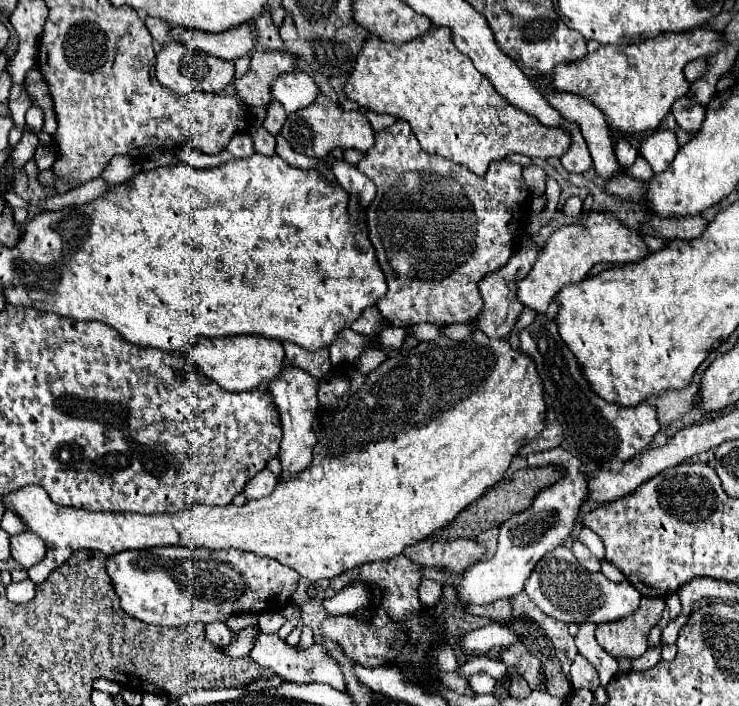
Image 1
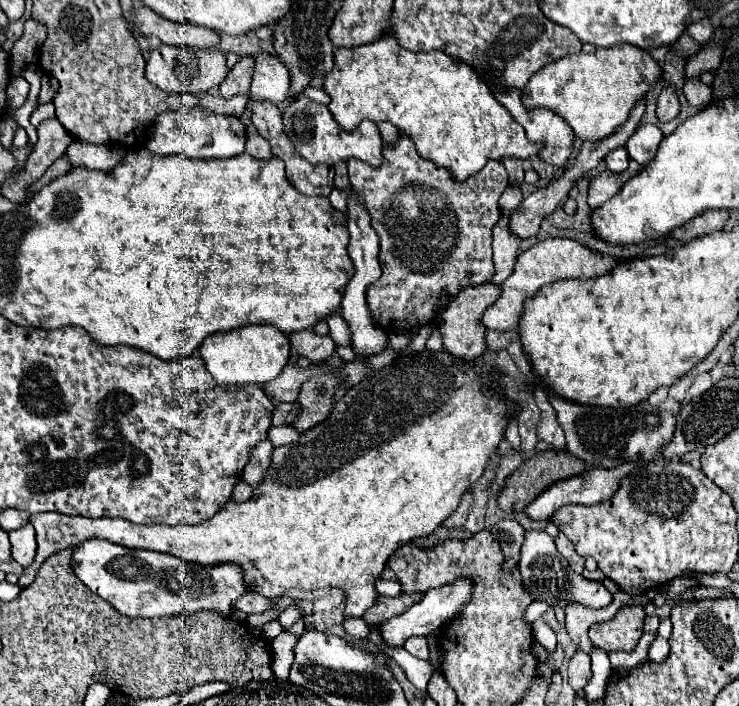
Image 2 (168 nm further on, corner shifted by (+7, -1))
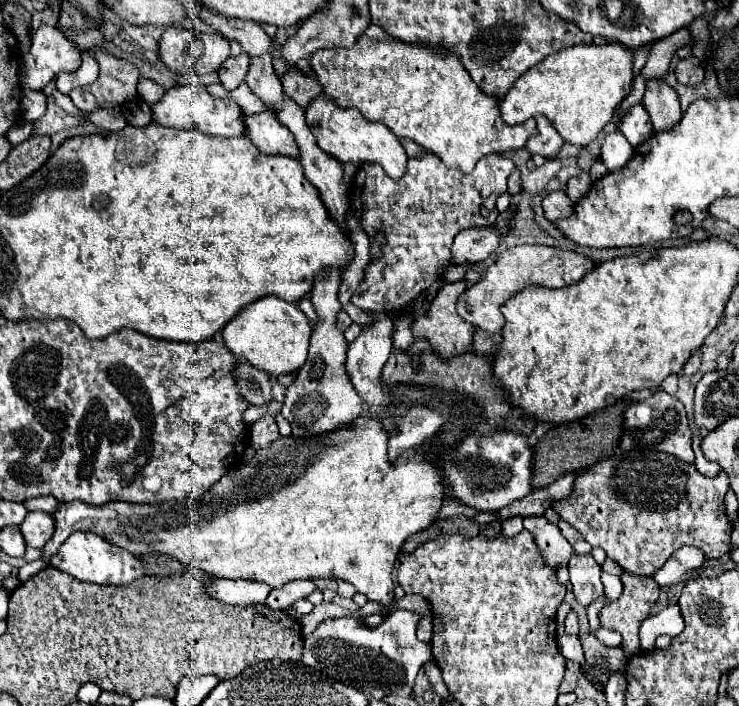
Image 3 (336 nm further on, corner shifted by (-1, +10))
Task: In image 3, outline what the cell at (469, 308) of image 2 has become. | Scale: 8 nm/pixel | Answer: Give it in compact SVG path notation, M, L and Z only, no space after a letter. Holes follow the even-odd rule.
M457 281L457 283L449 283L445 285L437 297L433 299L431 303L431 309L417 317L411 325L411 331L413 331L413 337L427 337L431 341L431 347L439 353L439 357L443 359L449 359L449 357L457 357L457 355L463 355L467 353L471 347L471 341L473 341L473 333L475 333L475 325L469 325L465 321L461 321L461 317L457 317L457 301L459 297L465 293L465 289L469 287L469 283L465 281Z

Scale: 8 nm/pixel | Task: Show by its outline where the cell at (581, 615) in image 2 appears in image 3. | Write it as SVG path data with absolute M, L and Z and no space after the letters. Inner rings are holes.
M573 555L569 561L569 577L569 581L573 583L573 595L577 605L589 607L605 595L601 585L601 565L595 563L591 555Z

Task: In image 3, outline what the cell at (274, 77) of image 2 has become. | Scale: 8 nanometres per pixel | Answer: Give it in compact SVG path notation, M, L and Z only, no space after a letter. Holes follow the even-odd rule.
M203 9L201 13L197 13L197 17L203 19L205 23L209 23L211 27L215 27L229 41L239 41L241 49L249 55L259 57L263 53L273 51L273 39L255 21L229 19L229 17L223 17L219 13L213 13L209 9Z

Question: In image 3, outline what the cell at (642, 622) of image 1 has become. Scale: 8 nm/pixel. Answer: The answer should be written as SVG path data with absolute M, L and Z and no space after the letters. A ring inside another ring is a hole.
M623 573L621 581L621 597L601 609L599 621L601 627L619 631L623 635L623 651L635 655L639 653L639 627L659 597L659 585L651 577L633 577L631 573Z

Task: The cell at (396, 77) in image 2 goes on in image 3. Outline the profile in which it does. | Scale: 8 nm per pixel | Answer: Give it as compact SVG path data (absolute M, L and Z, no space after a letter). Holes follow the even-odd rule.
M369 25L357 43L349 49L321 49L311 57L311 67L317 73L319 83L323 85L323 93L335 99L337 105L349 109L355 107L369 121L379 121L387 125L399 139L407 137L419 143L423 149L435 153L445 165L461 169L463 173L471 173L475 163L489 153L515 151L525 147L525 141L537 135L535 119L527 119L519 125L507 125L501 119L499 99L483 93L475 81L471 81L467 69L461 59L449 49L429 47L429 45L409 45L397 39L391 39L381 27Z

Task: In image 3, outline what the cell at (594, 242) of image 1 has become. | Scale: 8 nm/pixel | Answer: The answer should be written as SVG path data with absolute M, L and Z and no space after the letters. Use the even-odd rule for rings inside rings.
M517 245L499 255L499 259L483 273L483 277L471 285L457 303L457 313L473 323L479 329L485 329L491 335L500 335L505 324L501 305L525 285L543 285L543 287L567 287L581 281L595 267L595 259L547 245Z

